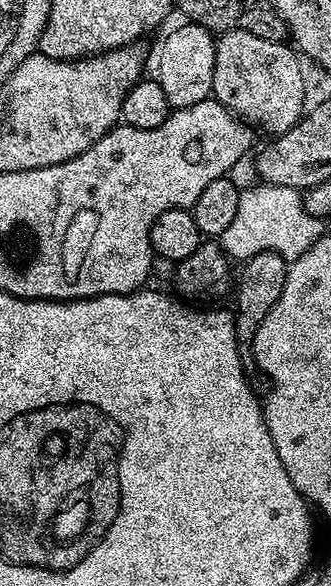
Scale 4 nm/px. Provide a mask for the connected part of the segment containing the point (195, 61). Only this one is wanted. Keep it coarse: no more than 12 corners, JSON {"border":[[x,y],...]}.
{"border":[[182,24],[153,73],[172,109],[212,96],[216,38]]}

